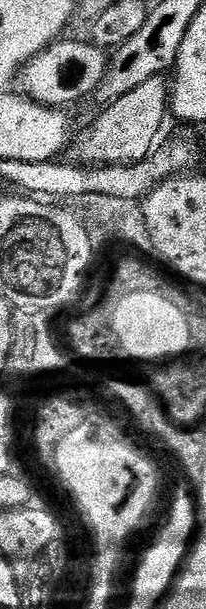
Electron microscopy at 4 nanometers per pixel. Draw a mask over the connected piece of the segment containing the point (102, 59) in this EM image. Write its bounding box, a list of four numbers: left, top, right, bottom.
[19,37,110,109]

